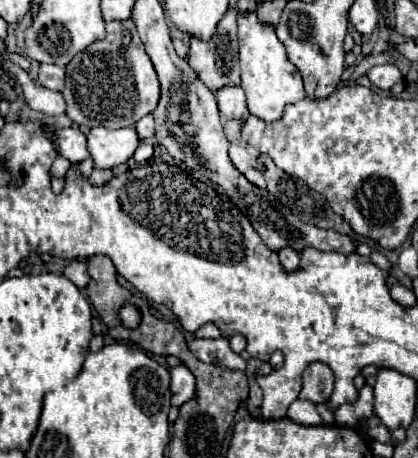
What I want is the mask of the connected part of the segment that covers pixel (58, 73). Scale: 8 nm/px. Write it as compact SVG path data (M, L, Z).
M40 65L40 77L38 79L46 89L62 91L64 89L64 67Z

